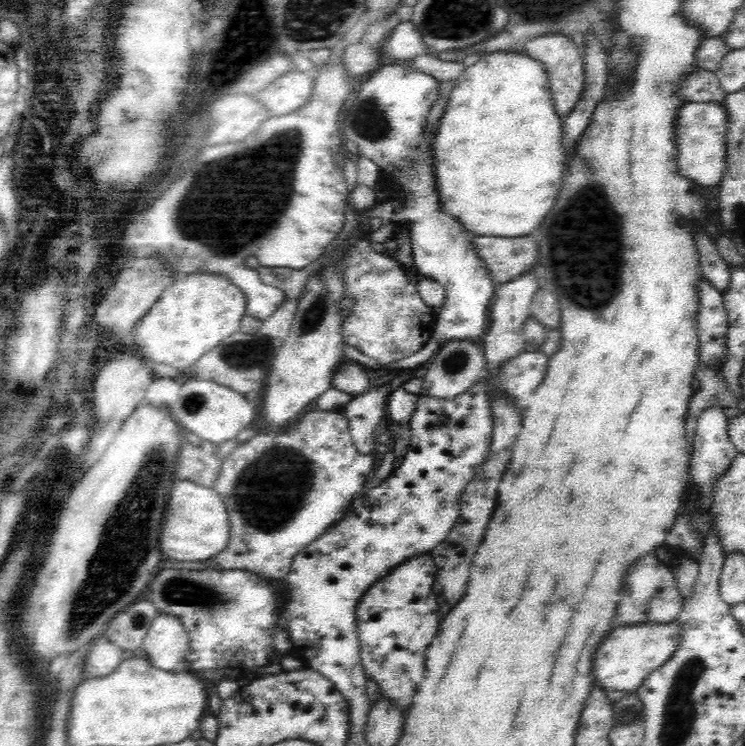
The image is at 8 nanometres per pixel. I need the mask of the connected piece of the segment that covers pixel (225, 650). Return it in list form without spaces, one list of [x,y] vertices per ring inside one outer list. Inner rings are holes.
[[[162,568],[156,578],[148,584],[148,590],[142,594],[144,600],[150,600],[160,612],[172,614],[182,620],[192,640],[194,650],[186,656],[184,664],[190,664],[194,676],[208,684],[220,684],[222,680],[242,680],[246,676],[262,676],[260,668],[270,666],[274,658],[274,632],[278,630],[280,604],[276,600],[276,590],[268,586],[260,576],[242,572],[242,570],[172,570]]]

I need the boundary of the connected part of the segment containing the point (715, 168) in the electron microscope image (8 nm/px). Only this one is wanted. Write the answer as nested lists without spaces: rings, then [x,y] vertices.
[[[686,102],[676,118],[678,170],[690,182],[710,188],[724,180],[728,154],[728,108],[720,102]]]

